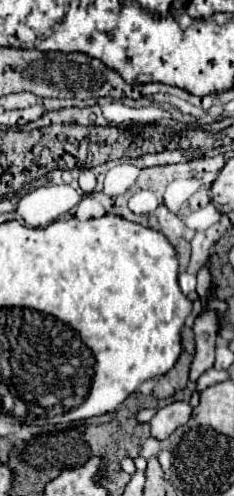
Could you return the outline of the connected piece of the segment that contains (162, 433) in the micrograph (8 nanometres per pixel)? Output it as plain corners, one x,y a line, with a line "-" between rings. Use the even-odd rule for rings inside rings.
172,402
158,410
158,414
150,422
152,438
166,440
178,426
188,422
192,414
192,406
188,402

